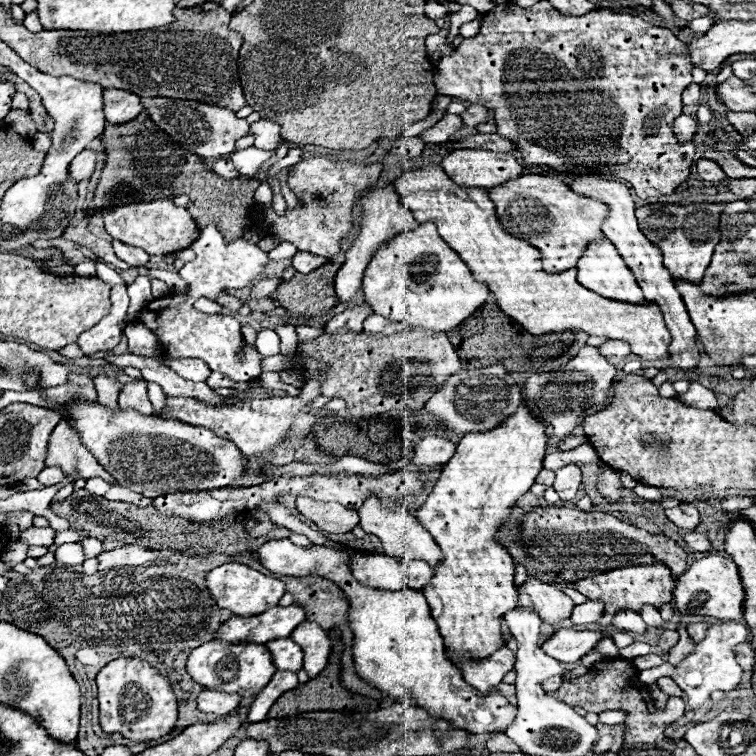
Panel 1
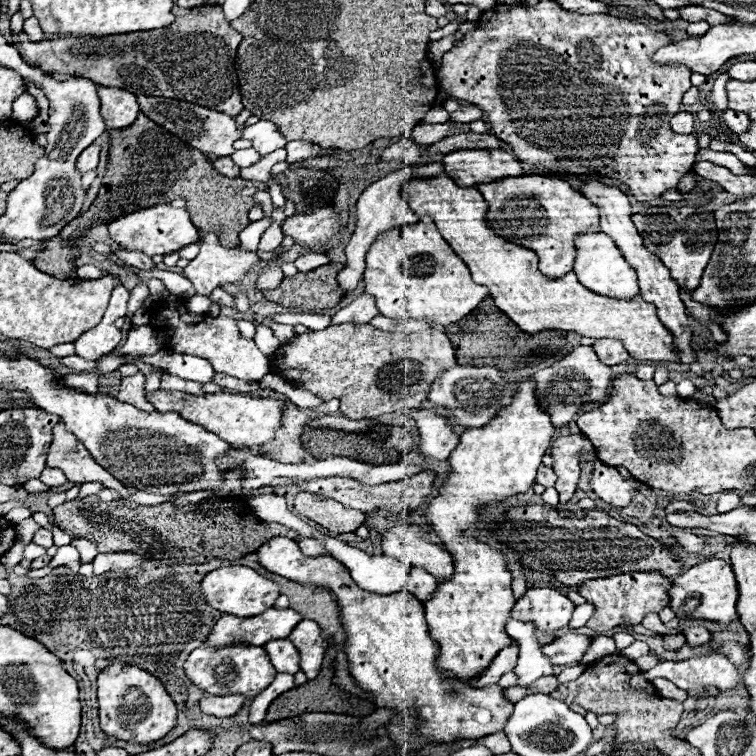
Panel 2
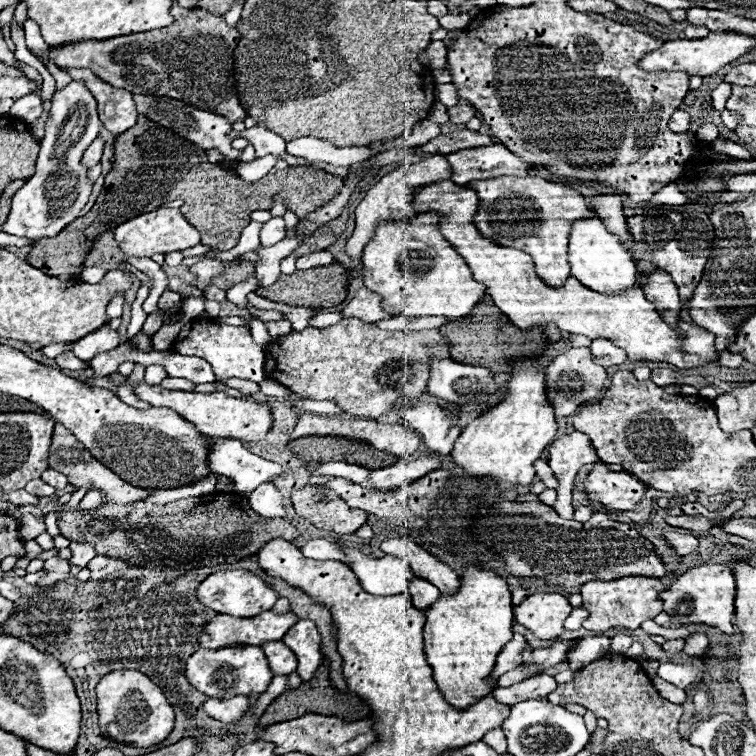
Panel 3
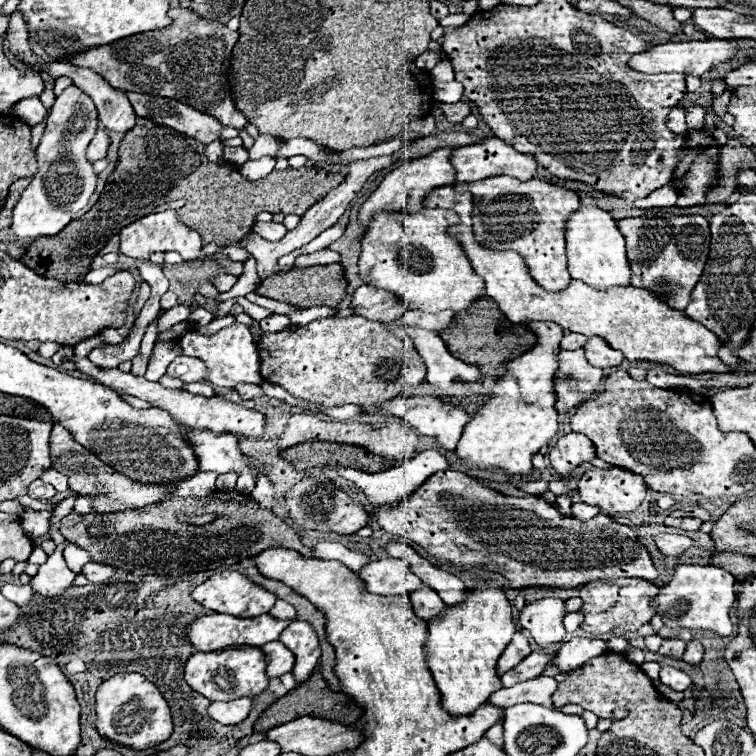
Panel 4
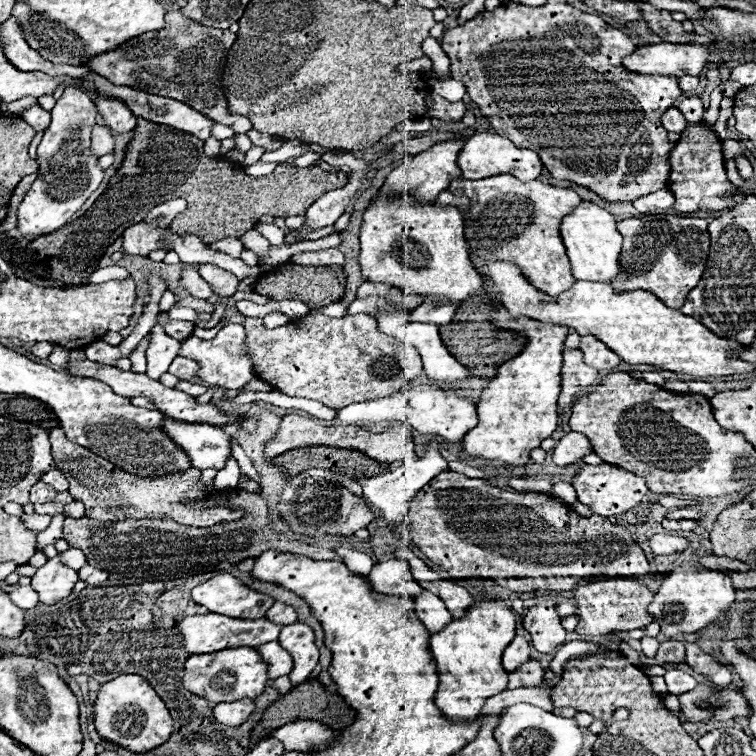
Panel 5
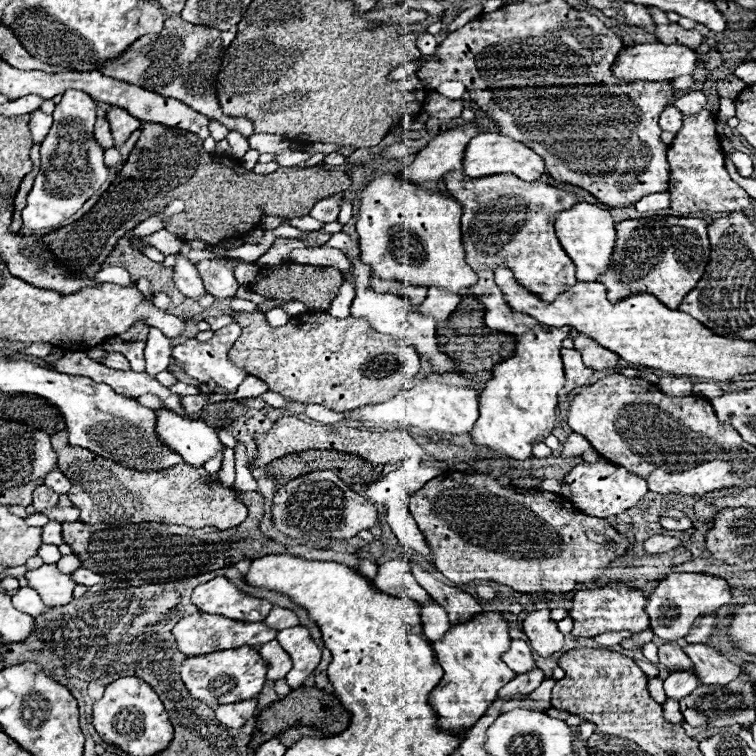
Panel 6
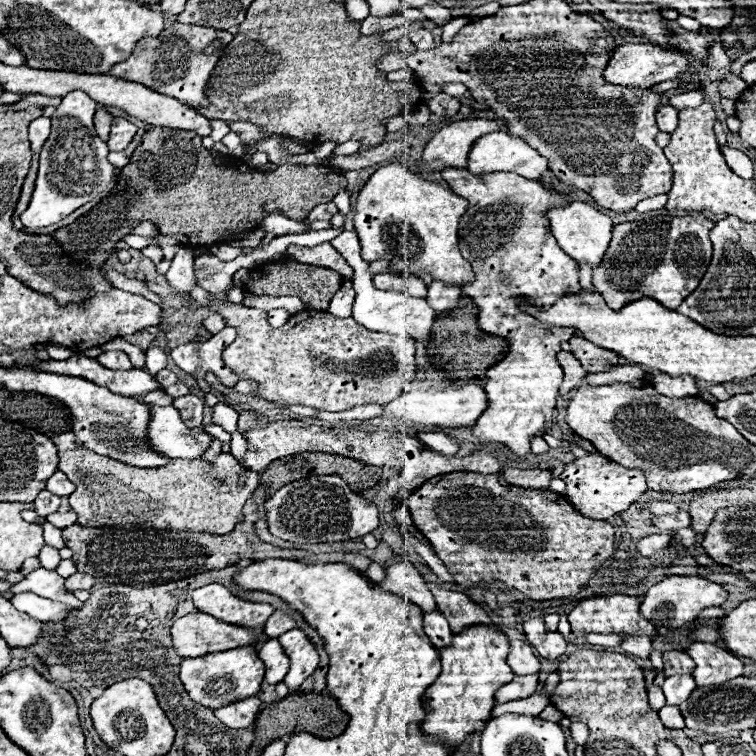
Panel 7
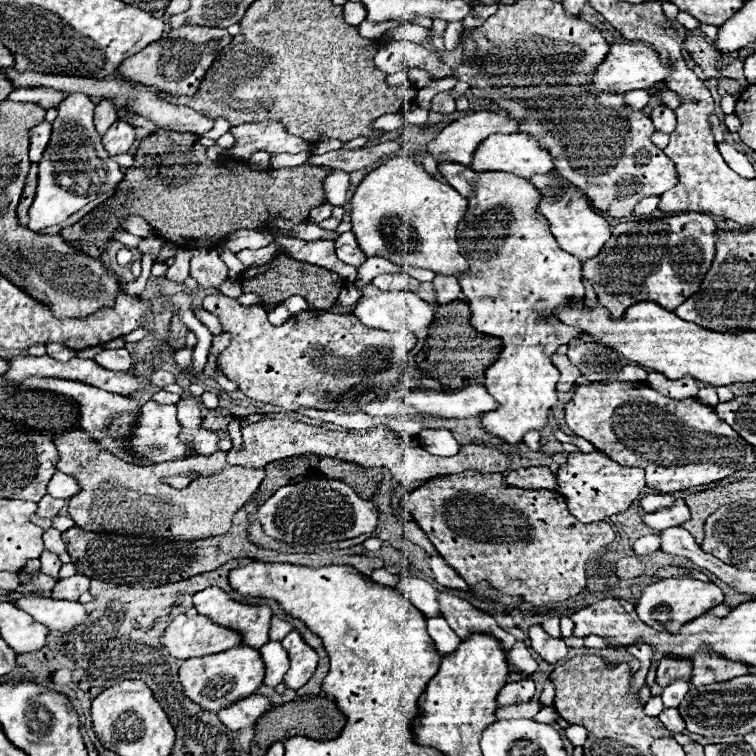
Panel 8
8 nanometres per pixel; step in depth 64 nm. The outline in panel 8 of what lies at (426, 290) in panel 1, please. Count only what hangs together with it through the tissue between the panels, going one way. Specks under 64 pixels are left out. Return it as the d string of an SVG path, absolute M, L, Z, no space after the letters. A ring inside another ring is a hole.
M394 156L364 176L352 200L352 230L366 258L382 256L400 266L426 268L442 276L462 276L468 260L458 252L456 228L468 200L452 186L434 180L408 156Z

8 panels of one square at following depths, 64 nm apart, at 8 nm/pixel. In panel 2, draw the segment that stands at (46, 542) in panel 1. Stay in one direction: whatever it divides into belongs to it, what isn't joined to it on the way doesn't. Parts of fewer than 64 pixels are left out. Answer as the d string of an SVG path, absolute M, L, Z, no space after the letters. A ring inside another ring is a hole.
M40 528L40 530L36 530L36 534L32 536L32 542L38 544L38 546L42 546L42 548L50 548L50 546L52 546L52 532Z

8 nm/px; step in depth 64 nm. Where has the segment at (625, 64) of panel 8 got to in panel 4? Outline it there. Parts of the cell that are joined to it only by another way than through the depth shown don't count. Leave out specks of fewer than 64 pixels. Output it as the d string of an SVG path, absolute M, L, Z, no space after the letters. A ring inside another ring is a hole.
M710 38L710 40L690 40L690 42L668 42L668 44L658 44L652 46L648 52L636 54L630 60L630 68L644 72L644 74L660 74L660 72L680 72L680 74L692 74L692 76L704 76L706 72L714 70L716 66L730 62L738 52L740 52L740 42L738 38Z

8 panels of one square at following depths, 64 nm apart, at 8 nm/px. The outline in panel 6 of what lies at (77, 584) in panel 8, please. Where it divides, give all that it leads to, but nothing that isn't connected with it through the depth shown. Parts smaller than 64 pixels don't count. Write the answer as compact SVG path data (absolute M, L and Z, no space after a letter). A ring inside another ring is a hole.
M78 568L72 576L74 576L74 580L78 584L84 584L84 586L94 586L94 584L98 584L102 580L100 574L96 574L96 572L88 570L88 568Z

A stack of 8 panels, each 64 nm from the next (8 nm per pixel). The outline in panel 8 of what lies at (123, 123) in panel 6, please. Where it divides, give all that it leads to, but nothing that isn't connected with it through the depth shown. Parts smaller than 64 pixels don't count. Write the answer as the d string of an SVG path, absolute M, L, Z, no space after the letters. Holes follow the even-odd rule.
M118 120L102 136L102 142L104 142L104 146L110 154L124 154L124 152L128 152L128 148L134 142L134 126L130 126L128 122Z

